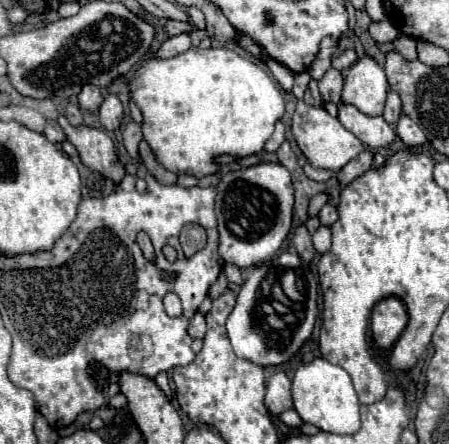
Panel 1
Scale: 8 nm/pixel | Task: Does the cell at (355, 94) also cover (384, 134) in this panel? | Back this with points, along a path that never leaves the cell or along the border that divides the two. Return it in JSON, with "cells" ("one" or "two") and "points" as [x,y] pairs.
{"cells":"two","points":[[341,103],[344,103],[345,105],[353,105],[353,107],[359,109],[361,113],[365,113],[365,115],[370,115],[371,117],[383,116]]}

